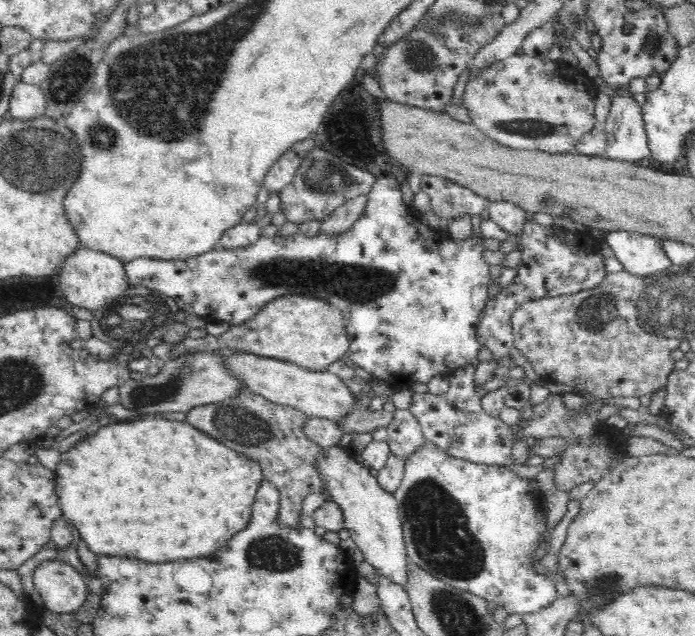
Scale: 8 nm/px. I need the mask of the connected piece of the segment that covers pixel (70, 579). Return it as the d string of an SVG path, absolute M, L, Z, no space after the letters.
M60 559L40 563L33 572L33 583L46 608L60 614L77 613L90 593L82 574Z

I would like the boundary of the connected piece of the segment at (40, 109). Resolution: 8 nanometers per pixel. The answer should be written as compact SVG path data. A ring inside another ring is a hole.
M21 80L14 86L12 94L7 95L5 103L8 114L16 120L32 120L45 114L45 98L40 86Z

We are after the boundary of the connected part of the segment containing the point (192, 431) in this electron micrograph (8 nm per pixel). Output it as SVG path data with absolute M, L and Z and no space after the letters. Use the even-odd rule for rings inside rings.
M158 416L134 417L127 421L118 421L103 426L94 435L84 434L83 437L70 447L66 452L61 453L60 462L55 470L56 493L60 501L63 516L72 521L76 528L77 538L88 543L88 547L97 555L118 555L128 556L146 562L174 562L174 560L187 560L194 556L206 556L214 554L220 546L224 546L234 534L238 534L249 525L252 516L252 506L256 500L258 488L262 484L263 472L258 461L238 453L237 450L230 450L225 443L214 440L208 434L200 432L198 427L194 428L187 421L166 420Z

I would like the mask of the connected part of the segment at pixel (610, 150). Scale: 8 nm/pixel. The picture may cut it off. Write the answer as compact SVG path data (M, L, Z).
M628 84L614 87L616 94L611 96L612 105L603 127L607 133L607 158L622 162L650 163L651 149L644 122L642 105L636 101Z

